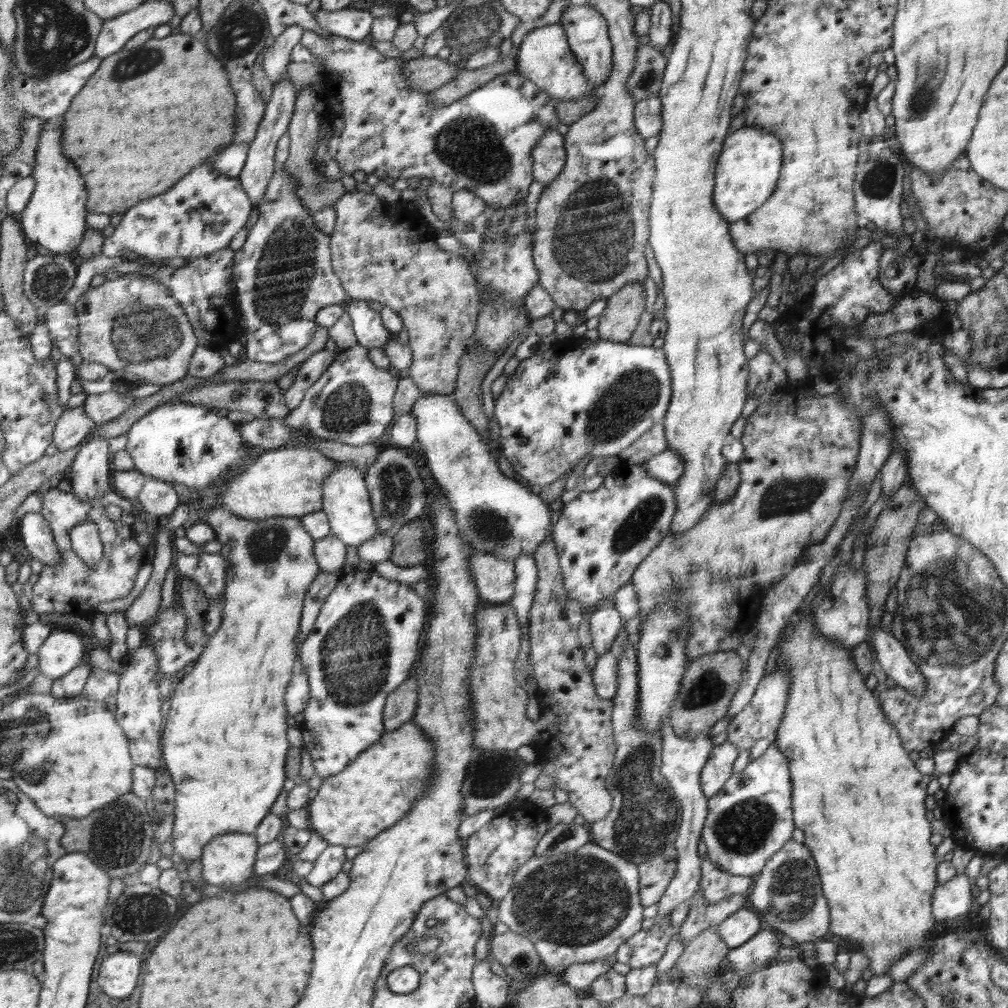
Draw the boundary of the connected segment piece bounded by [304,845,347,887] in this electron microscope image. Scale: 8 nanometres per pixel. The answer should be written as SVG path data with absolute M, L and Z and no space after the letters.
M328 845L320 856L314 861L312 870L304 876L311 887L320 887L330 882L337 874L342 872L342 864L346 862L344 856L345 846Z

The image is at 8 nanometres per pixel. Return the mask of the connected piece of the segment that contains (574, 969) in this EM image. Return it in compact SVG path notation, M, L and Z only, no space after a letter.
M613 957L597 960L596 962L575 963L562 966L561 969L557 969L557 972L561 974L563 982L568 986L586 990L592 984L592 981L598 978L598 975L612 968L614 962Z

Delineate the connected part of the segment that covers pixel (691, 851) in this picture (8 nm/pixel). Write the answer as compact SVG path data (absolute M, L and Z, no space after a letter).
M669 717L662 718L660 729L661 734L663 734L662 773L671 783L675 797L679 800L680 806L682 806L682 811L680 811L681 821L678 836L674 842L678 851L678 872L672 877L671 884L667 886L663 898L657 902L659 911L658 915L654 917L655 920L667 915L673 908L676 908L678 903L694 896L702 881L698 843L700 842L701 832L708 813L707 800L709 798L706 798L702 792L700 777L714 746L710 737L680 738L673 731Z

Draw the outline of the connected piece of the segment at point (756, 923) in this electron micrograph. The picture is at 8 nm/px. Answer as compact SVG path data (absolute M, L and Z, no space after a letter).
M741 908L725 918L718 925L718 934L724 938L729 948L746 944L762 928L758 914L750 912L750 908Z

